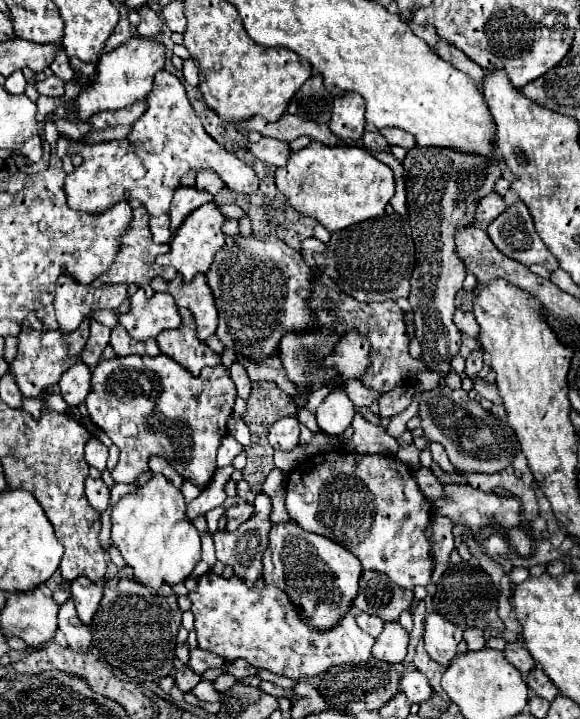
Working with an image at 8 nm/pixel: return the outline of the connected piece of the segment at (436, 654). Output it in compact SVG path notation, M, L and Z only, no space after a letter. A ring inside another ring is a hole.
M438 613L426 617L424 647L434 661L438 661L440 665L450 665L450 661L458 653L460 641L462 641L462 629L442 619Z

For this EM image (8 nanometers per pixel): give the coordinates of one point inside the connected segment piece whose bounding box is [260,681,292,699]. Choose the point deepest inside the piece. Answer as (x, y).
(268, 687)

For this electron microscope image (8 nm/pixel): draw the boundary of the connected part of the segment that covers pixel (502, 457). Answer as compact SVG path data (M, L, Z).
M438 385L432 391L422 393L418 403L420 427L424 429L424 437L444 445L448 459L458 471L468 473L496 473L508 467L514 455L520 451L518 439L506 421L492 417L486 409L480 407L476 399L470 399L462 389L450 389L446 385Z

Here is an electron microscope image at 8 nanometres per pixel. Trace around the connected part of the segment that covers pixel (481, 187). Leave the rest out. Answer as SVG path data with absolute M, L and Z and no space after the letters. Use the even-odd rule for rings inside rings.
M418 147L410 149L404 159L404 181L406 181L406 205L408 205L408 221L412 227L412 239L416 239L416 267L412 273L412 289L410 289L410 305L414 309L414 327L416 337L422 347L422 361L428 371L436 371L442 377L450 373L450 361L460 351L460 331L454 325L454 297L462 289L466 269L464 259L460 259L454 243L454 235L458 227L470 227L474 223L476 205L482 197L492 193L496 179L502 177L498 161L486 161L482 155L464 155L458 151L438 149L438 147Z

